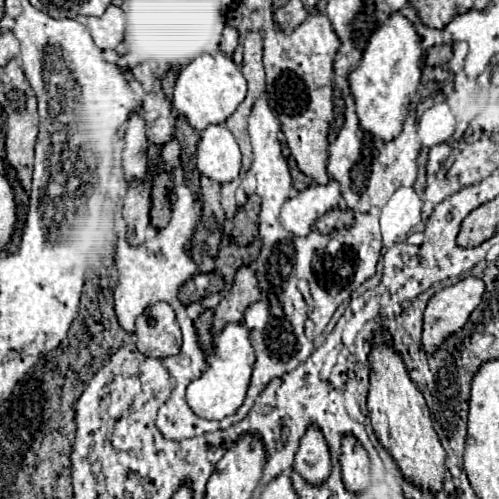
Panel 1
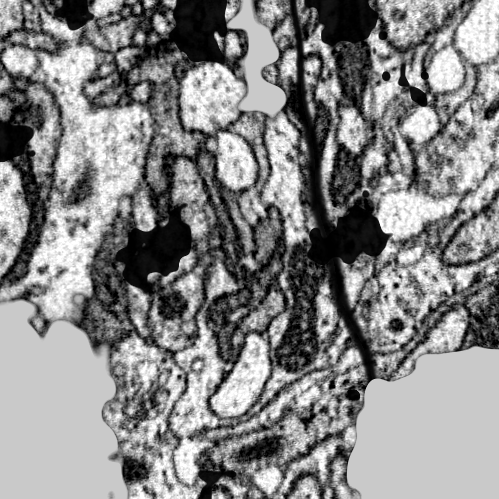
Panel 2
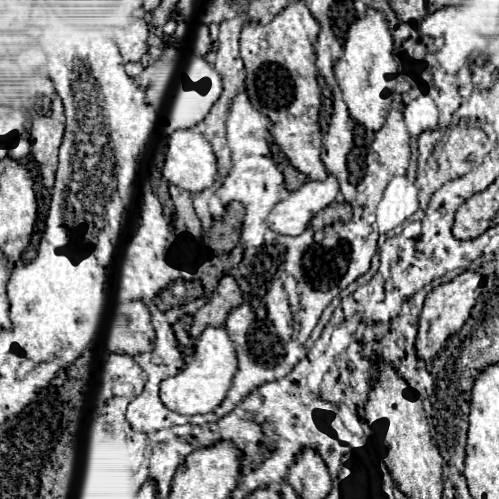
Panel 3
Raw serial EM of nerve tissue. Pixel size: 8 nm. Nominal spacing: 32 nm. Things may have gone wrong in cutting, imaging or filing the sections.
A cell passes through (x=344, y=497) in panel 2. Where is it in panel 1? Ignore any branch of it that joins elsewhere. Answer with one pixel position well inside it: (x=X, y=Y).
(x=355, y=461)

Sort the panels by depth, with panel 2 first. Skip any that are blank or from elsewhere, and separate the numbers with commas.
2, 3, 1

